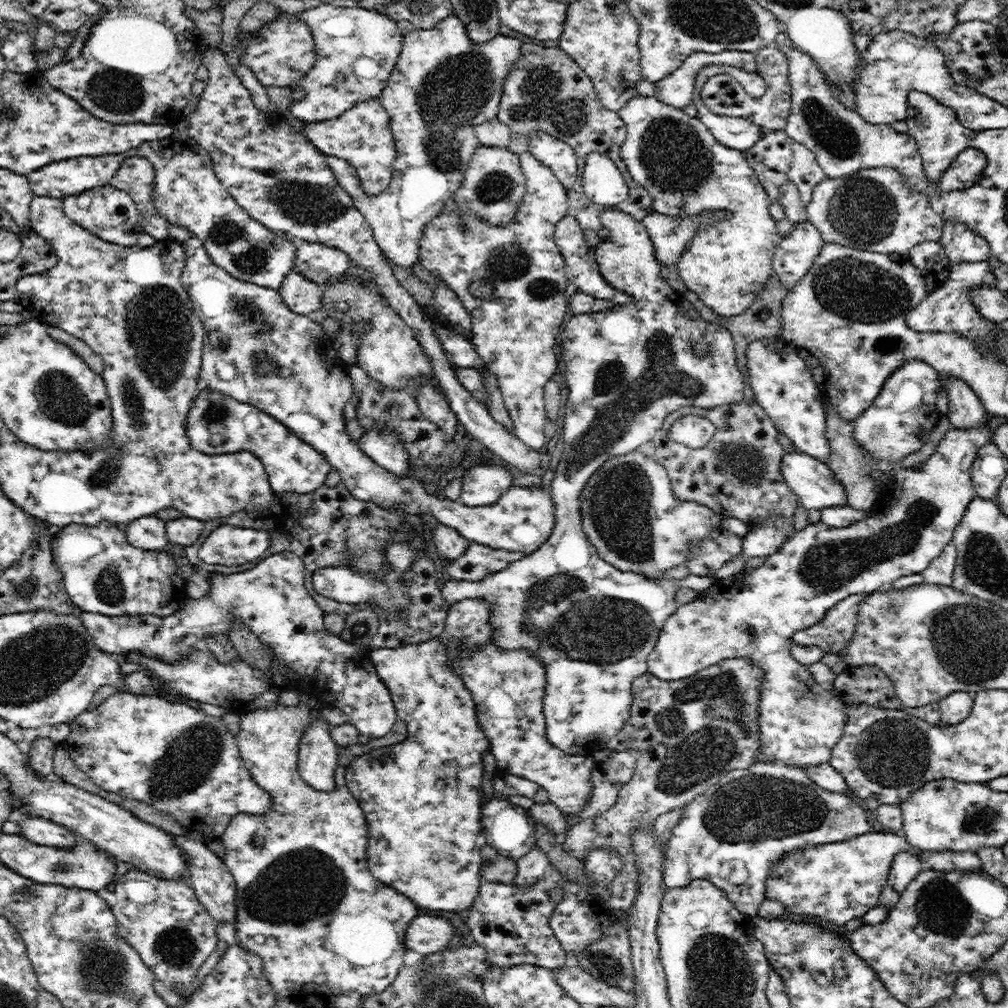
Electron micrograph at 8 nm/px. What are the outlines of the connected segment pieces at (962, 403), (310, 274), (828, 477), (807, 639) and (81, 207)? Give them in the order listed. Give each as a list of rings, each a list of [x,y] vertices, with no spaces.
[[[948,380],[945,390],[949,398],[947,417],[952,425],[959,430],[972,430],[988,425],[988,412],[978,395],[964,380]]]
[[[303,241],[298,243],[293,268],[320,285],[345,274],[350,266],[350,259],[339,248],[319,242]]]
[[[785,451],[781,473],[806,510],[846,505],[846,491],[830,467],[800,451]]]
[[[866,593],[847,596],[830,608],[818,624],[795,632],[792,642],[818,646],[826,653],[838,655],[852,639],[858,620],[858,606],[866,596]]]
[[[110,184],[94,187],[86,196],[82,194],[65,196],[63,209],[68,218],[106,242],[133,247],[136,245],[136,238],[143,232],[143,226],[138,222],[139,212],[132,197],[126,191]]]

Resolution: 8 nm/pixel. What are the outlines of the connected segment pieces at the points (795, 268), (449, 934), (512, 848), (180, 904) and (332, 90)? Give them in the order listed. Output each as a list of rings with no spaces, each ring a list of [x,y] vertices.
[[[809,220],[794,224],[792,230],[783,237],[776,247],[772,266],[776,278],[782,281],[786,289],[790,290],[806,274],[824,243],[821,232]]]
[[[419,915],[406,930],[405,948],[421,955],[439,954],[455,934],[454,925],[440,916]]]
[[[493,796],[481,811],[482,832],[487,845],[500,855],[518,860],[534,846],[527,846],[527,837],[533,829],[529,810]]]
[[[138,869],[129,870],[115,881],[114,894],[117,901],[112,908],[112,913],[118,924],[118,935],[138,952],[142,961],[154,971],[156,979],[168,982],[176,993],[182,989],[191,989],[193,987],[191,980],[194,975],[197,975],[206,959],[216,950],[218,939],[217,922],[198,900],[188,880],[166,880]]]
[[[324,1],[319,6],[306,8],[304,12],[292,15],[302,19],[310,27],[310,31],[316,39],[316,47],[318,47],[314,68],[310,68],[310,72],[306,72],[306,76],[302,76],[300,82],[296,84],[296,86],[302,87],[305,94],[303,100],[293,101],[289,106],[289,110],[295,118],[299,118],[304,123],[332,120],[342,116],[343,112],[352,108],[357,102],[379,99],[382,96],[382,90],[384,90],[389,74],[401,53],[403,35],[396,25],[397,21],[376,9],[350,8],[332,1]]]

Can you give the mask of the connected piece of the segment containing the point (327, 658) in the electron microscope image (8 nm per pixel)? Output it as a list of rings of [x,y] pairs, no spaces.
[[[284,551],[271,554],[260,564],[250,564],[250,570],[238,574],[214,574],[211,578],[208,592],[197,599],[186,598],[181,607],[170,616],[158,615],[124,615],[106,616],[98,613],[78,611],[82,623],[92,635],[94,644],[108,654],[127,655],[137,652],[163,660],[166,664],[178,664],[186,654],[190,654],[197,645],[202,645],[208,636],[228,636],[232,626],[241,622],[247,626],[277,658],[277,662],[285,664],[290,671],[298,672],[308,688],[315,690],[322,699],[324,707],[338,707],[344,714],[348,714],[349,721],[370,738],[384,737],[392,730],[394,723],[399,719],[396,707],[392,702],[390,689],[382,682],[376,667],[370,658],[375,649],[375,643],[368,646],[358,646],[348,643],[341,635],[334,635],[324,627],[325,612],[307,591],[305,585],[304,563],[293,552]]]

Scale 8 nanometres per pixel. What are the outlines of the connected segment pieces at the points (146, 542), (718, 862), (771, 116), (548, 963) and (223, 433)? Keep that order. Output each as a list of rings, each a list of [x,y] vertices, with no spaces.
[[[157,515],[141,516],[130,521],[124,528],[126,530],[126,540],[136,548],[162,550],[169,542],[165,522]]]
[[[754,762],[748,768],[729,772],[728,776],[720,781],[720,784],[713,785],[706,792],[700,794],[694,801],[685,807],[680,822],[672,829],[672,836],[668,842],[663,862],[663,884],[666,888],[682,888],[689,885],[693,880],[708,879],[714,886],[721,888],[726,893],[728,900],[740,913],[754,918],[757,911],[766,899],[765,878],[769,875],[771,866],[783,856],[789,855],[794,850],[816,846],[816,843],[841,843],[844,840],[851,840],[856,836],[872,831],[872,824],[868,822],[869,811],[863,806],[860,800],[849,795],[849,793],[838,793],[826,791],[817,786],[809,777],[805,769],[798,766],[790,766],[781,762]]]
[[[768,46],[753,53],[757,73],[767,84],[767,93],[760,99],[752,98],[746,89],[732,75],[718,73],[711,76],[701,88],[702,102],[717,115],[744,117],[750,119],[764,131],[784,130],[791,111],[791,86],[786,55],[778,47]]]
[[[550,866],[545,876],[529,887],[520,887],[516,882],[502,884],[482,881],[466,924],[475,942],[485,948],[489,962],[494,967],[528,963],[554,969],[569,963],[558,937],[550,926],[553,911],[564,896],[560,889],[560,878],[560,871]]]
[[[205,385],[196,393],[186,417],[186,437],[190,444],[206,455],[235,453],[238,451],[253,452],[264,465],[270,486],[274,493],[294,492],[306,494],[325,484],[327,474],[331,471],[330,461],[312,445],[296,437],[280,421],[254,405],[240,402],[220,391],[209,389]]]

